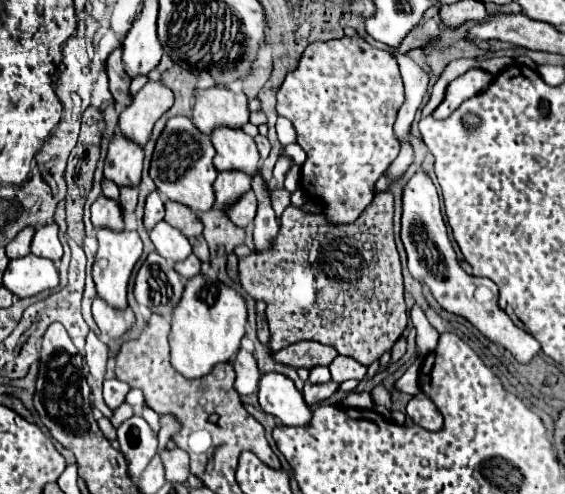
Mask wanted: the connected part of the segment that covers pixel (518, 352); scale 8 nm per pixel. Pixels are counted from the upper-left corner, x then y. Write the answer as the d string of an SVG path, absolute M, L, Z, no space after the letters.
M422 167L402 187L402 243L408 253L408 269L412 277L432 291L442 309L468 319L492 343L508 349L518 363L530 363L532 357L538 355L540 343L530 333L516 327L512 319L498 307L496 283L486 277L468 275L460 267L448 237L448 229L440 215L436 187Z

